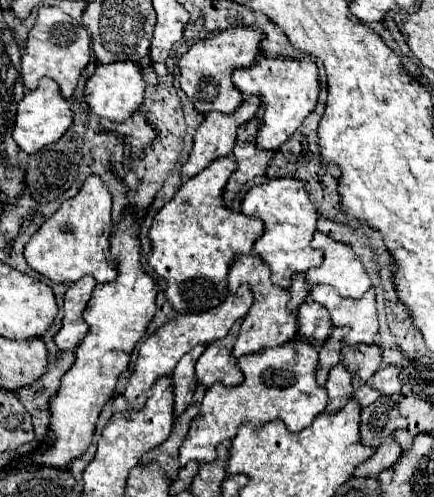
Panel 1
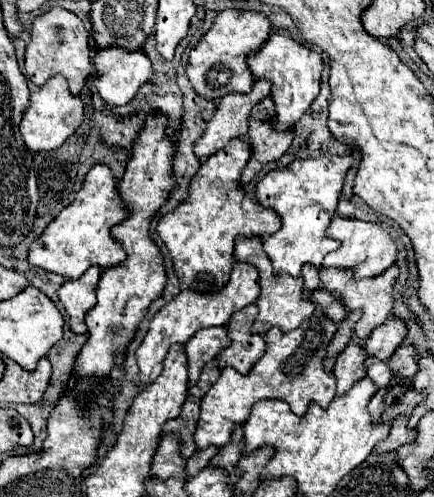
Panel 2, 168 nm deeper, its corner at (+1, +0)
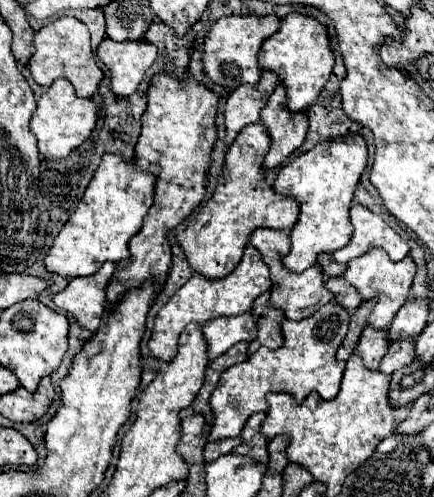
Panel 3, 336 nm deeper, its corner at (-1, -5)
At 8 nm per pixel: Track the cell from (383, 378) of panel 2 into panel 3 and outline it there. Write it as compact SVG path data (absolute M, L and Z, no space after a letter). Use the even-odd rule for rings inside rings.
M415 339L393 341L389 345L385 359L381 359L381 363L379 363L379 371L385 375L393 375L401 367L409 365L413 361L413 349L415 349Z

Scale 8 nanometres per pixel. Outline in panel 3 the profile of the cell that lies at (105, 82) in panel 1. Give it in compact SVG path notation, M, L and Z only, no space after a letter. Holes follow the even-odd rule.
M103 39L97 47L99 61L109 69L109 89L117 97L129 97L143 81L147 69L155 63L157 47L147 41L111 41Z

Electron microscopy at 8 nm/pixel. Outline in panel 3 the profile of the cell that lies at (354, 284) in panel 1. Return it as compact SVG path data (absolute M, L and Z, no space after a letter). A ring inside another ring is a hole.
M363 205L351 207L351 223L353 223L351 241L343 249L333 253L333 261L349 263L349 259L365 255L365 251L371 251L375 247L385 249L393 261L401 261L407 257L409 253L407 241L401 239L379 215L371 213Z

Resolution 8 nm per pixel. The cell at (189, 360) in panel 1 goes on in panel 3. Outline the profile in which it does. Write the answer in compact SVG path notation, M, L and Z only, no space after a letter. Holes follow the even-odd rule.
M245 313L245 315L235 315L229 319L225 317L213 319L205 323L203 335L207 341L207 357L209 361L213 361L235 343L241 343L241 341L251 343L257 335L257 327L251 313Z

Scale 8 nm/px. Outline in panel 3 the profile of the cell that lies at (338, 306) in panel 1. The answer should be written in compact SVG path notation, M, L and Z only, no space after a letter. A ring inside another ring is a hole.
M371 249L369 253L357 257L357 259L351 259L347 263L347 271L343 273L343 279L349 281L357 293L361 295L363 301L369 301L369 299L377 299L377 305L375 309L371 311L369 315L369 325L377 331L385 331L395 313L401 309L401 305L407 301L407 295L409 295L409 287L411 287L411 281L413 281L413 275L415 275L415 263L411 257L405 257L403 261L399 263L393 263L385 251L381 249Z

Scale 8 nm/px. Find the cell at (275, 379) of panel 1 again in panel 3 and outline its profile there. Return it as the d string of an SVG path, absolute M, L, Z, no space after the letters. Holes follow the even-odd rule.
M337 303L323 305L315 315L303 321L283 321L285 343L269 351L265 347L257 349L243 363L229 367L221 379L219 387L211 395L213 427L207 435L209 443L239 437L245 421L259 411L267 411L267 393L289 393L297 403L301 403L311 391L317 391L323 399L333 399L339 393L345 363L335 359L335 351L345 339L349 325L349 313Z

